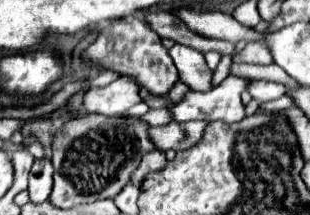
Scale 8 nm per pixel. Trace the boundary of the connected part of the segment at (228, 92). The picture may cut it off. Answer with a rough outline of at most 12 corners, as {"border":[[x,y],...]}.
{"border":[[229,75],[209,93],[187,91],[171,119],[225,121],[245,117],[247,79]]}

